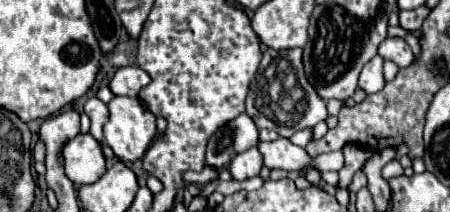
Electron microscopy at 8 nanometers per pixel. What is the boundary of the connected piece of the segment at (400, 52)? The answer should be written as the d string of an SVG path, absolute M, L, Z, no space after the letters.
M388 37L380 43L380 49L378 49L378 55L382 59L390 59L394 61L398 67L408 67L412 61L414 61L414 53L412 49L408 47L408 43L400 37Z

